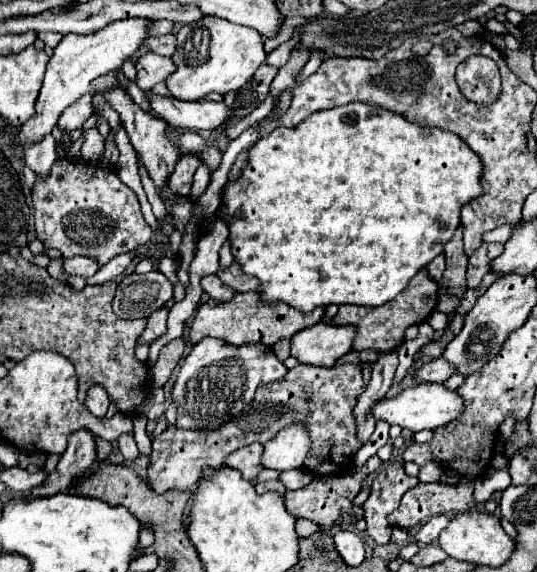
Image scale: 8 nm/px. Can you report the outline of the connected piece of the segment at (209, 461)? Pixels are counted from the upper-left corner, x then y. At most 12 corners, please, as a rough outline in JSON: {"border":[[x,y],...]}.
{"border":[[298,365],[260,385],[216,431],[152,441],[156,493],[192,491],[204,467],[306,421],[314,475],[348,471],[360,365]]}

